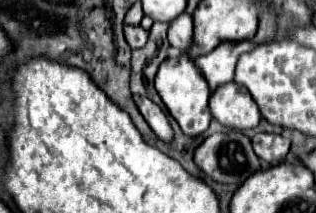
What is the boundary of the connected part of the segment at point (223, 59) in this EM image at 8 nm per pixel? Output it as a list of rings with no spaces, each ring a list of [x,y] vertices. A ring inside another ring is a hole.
[[[224,41],[214,51],[196,57],[196,65],[202,69],[210,89],[214,91],[218,85],[232,81],[240,53],[252,51],[254,47],[258,47],[256,41]]]

